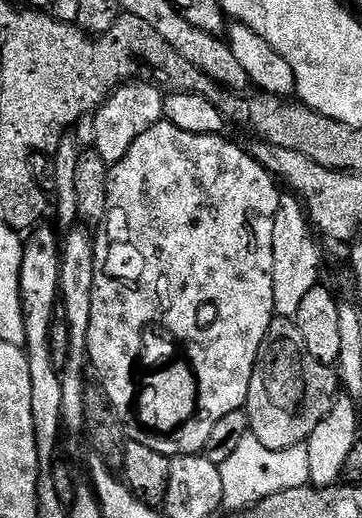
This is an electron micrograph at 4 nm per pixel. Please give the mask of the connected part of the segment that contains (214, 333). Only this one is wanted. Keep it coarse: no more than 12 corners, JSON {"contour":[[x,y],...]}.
{"contour":[[162,122],[109,169],[88,363],[205,451],[273,325],[282,193]]}

